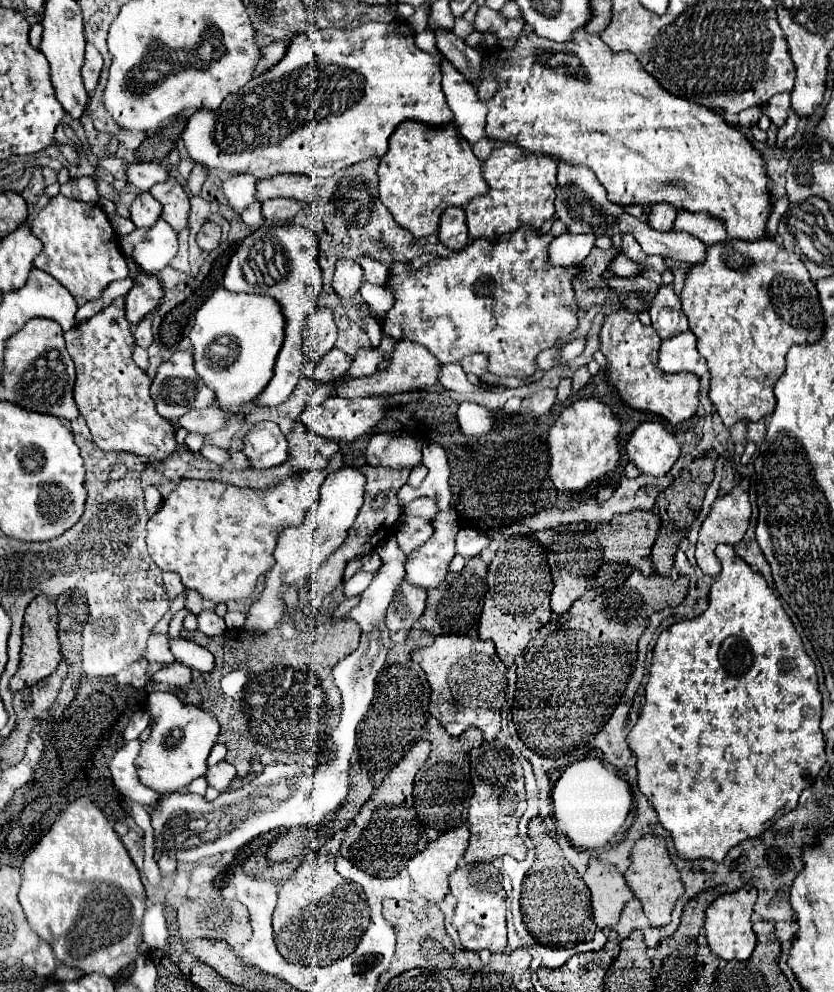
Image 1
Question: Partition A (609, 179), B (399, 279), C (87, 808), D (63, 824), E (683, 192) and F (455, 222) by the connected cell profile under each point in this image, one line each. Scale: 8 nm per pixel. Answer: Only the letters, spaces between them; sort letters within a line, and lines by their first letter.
A E
B
C D
F

